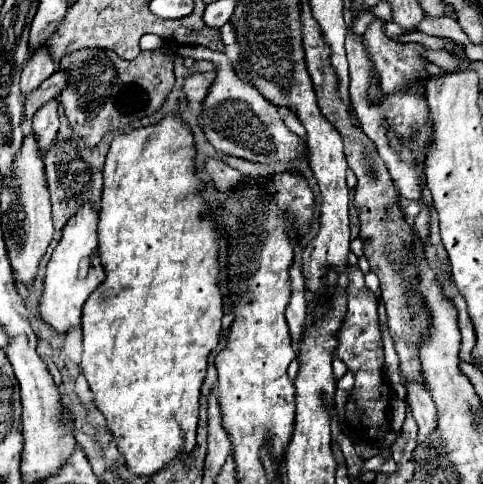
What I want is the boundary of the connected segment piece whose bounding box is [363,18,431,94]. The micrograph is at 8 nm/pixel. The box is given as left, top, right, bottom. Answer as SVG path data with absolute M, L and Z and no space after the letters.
M375 18L363 34L363 46L365 46L369 58L373 60L375 68L379 72L383 94L395 94L395 92L407 90L407 88L417 86L417 84L427 86L427 82L431 80L429 72L427 72L429 60L423 56L423 52L427 48L423 44L401 44L401 42L395 42L391 38L387 38L385 32L383 32L383 24L385 24L385 20Z

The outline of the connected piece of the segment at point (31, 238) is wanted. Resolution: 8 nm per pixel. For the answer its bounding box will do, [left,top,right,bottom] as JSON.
[1,134,53,284]

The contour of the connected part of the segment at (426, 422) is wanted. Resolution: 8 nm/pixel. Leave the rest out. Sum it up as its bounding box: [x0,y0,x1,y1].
[403,380,435,442]

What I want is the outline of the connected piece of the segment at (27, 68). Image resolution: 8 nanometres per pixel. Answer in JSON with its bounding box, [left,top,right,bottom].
[21,48,57,96]

